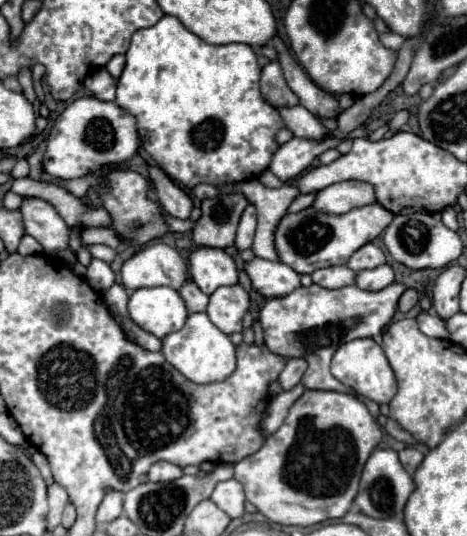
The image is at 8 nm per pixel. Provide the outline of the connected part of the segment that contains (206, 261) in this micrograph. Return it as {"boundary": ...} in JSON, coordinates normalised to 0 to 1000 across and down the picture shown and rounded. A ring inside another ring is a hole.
{"boundary":[[[424,461],[403,479],[403,509],[407,521],[450,550],[475,532],[505,532],[510,528],[510,502],[501,483],[463,461]]]}

